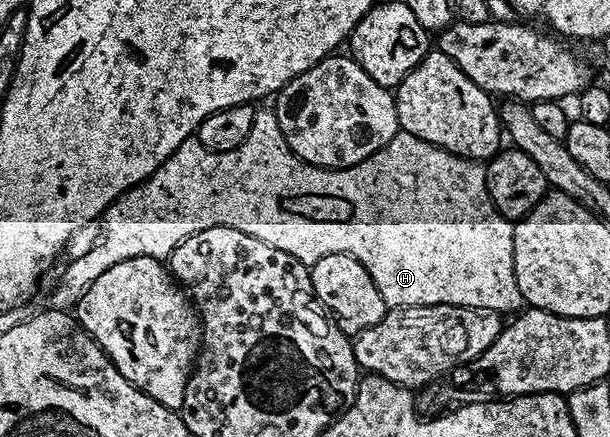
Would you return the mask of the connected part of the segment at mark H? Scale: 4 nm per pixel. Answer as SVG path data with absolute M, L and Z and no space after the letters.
M263 109L257 110L256 120L250 129L250 137L238 149L229 151L207 151L200 140L193 137L182 141L182 145L177 149L164 164L154 172L153 175L144 183L139 183L132 187L126 194L120 196L115 203L108 206L108 210L102 216L102 238L97 242L96 248L82 258L73 260L68 266L60 281L60 285L55 289L50 297L49 306L53 310L71 310L79 303L84 296L86 289L89 288L95 280L106 273L106 269L113 268L127 259L137 259L138 257L154 257L161 261L167 260L172 254L172 250L186 237L194 233L202 233L202 229L211 227L229 227L238 229L250 237L258 237L258 241L266 241L274 249L282 249L282 253L290 253L298 261L306 264L317 263L322 257L342 253L343 255L352 255L370 273L374 285L378 285L378 293L382 293L385 308L394 307L429 307L430 305L458 305L459 307L481 307L487 311L499 311L501 313L516 313L521 310L516 303L516 294L519 293L518 281L514 273L514 237L512 236L513 224L505 215L500 215L496 211L496 206L492 203L492 198L486 185L485 164L475 159L463 159L461 155L451 155L448 151L443 151L433 143L422 141L414 137L409 131L397 131L392 140L386 144L380 151L374 152L368 159L363 159L358 165L353 167L341 167L339 169L329 169L327 167L311 167L304 163L286 145L286 137L282 133L282 125L278 125L278 117L275 110Z

